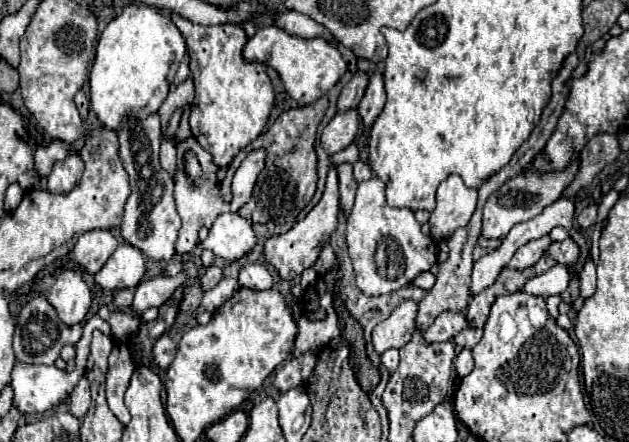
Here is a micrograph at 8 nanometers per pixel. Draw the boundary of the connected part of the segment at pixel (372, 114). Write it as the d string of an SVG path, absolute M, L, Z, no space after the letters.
M358 60L358 70L366 70L370 72L370 84L366 88L366 94L358 106L360 118L362 118L362 134L368 138L368 132L372 128L372 124L376 122L376 118L380 116L384 102L386 102L386 92L384 92L384 82L382 82L382 74L376 70L376 64L370 60Z

